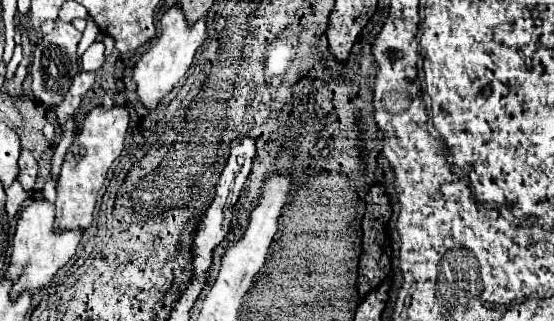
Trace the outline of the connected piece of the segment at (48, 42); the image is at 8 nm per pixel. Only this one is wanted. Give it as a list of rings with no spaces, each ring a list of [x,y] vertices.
[[[60,18],[54,20],[54,30],[36,44],[32,64],[30,64],[30,74],[32,74],[32,90],[34,96],[44,102],[46,106],[56,106],[62,102],[62,96],[66,94],[66,88],[70,86],[70,80],[78,72],[76,64],[76,46],[78,40],[82,38],[82,32],[78,32],[70,22],[64,22]]]

